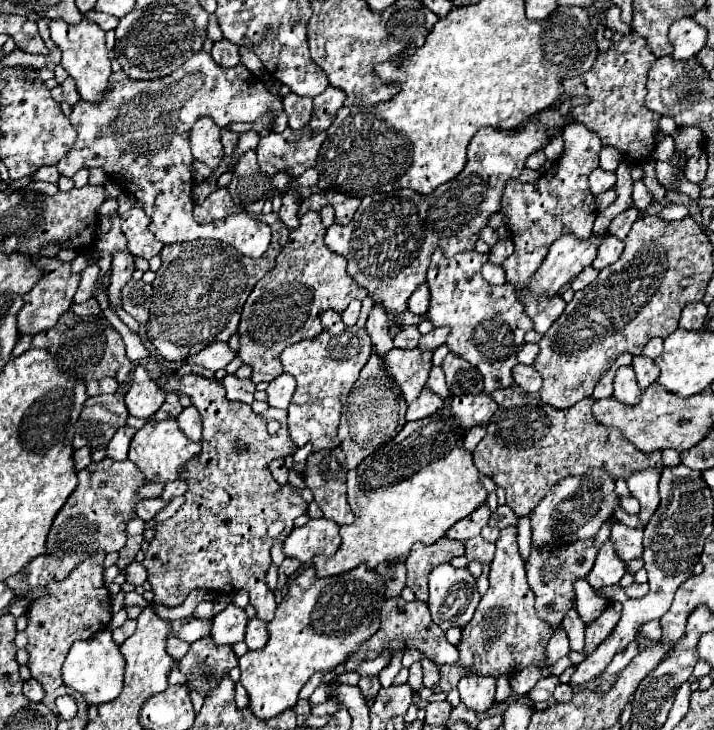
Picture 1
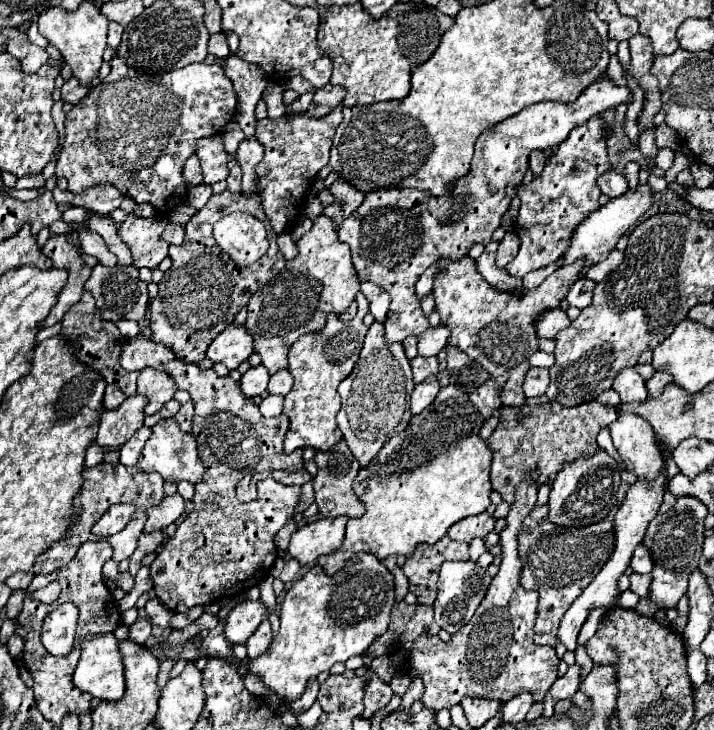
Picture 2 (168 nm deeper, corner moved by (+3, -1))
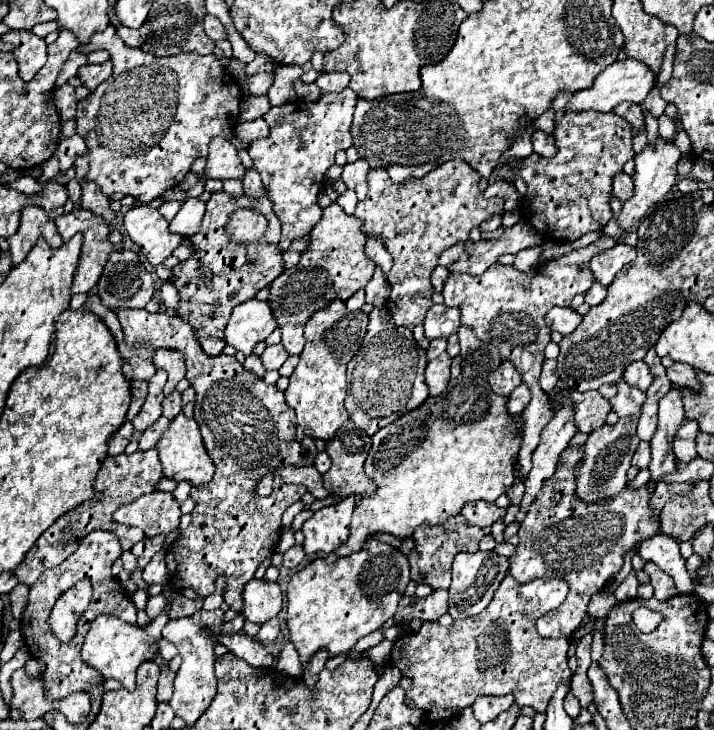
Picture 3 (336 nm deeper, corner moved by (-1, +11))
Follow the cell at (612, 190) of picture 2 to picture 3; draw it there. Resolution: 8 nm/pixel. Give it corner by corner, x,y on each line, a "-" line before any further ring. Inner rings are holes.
620,172
616,178
614,178
614,196
620,200
620,202
626,202
634,196
634,180
632,176

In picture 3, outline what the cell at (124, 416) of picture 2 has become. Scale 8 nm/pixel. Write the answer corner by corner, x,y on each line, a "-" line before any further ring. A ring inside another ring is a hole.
158,370
156,376
152,376
152,380
148,382
150,388
148,388
148,398
140,410
140,414
134,418
134,428
136,430
144,430
148,426
152,426
160,416
162,416
162,400
164,400
164,394
162,394
162,388
166,384
166,378
168,374
164,370

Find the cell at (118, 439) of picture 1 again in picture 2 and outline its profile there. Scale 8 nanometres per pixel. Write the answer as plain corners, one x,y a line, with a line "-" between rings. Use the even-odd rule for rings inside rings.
142,426
138,432
136,432
136,436
132,436
126,444
122,444
120,446
120,462
124,464
124,466
134,466
136,464
136,460
138,460
138,456
140,456
140,448
144,446
144,442
148,440
148,436
150,436
150,428
146,428
146,426

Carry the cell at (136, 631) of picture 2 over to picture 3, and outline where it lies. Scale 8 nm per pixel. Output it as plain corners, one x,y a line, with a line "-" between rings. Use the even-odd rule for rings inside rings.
158,594
158,596
150,596
148,600
148,606
146,606
146,614
154,620
158,614
162,614
166,608
166,596
164,594

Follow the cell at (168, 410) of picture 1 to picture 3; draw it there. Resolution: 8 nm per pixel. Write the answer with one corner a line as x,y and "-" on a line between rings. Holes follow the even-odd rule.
174,390
170,396
164,398
164,416
172,420
178,412
180,412
180,392

